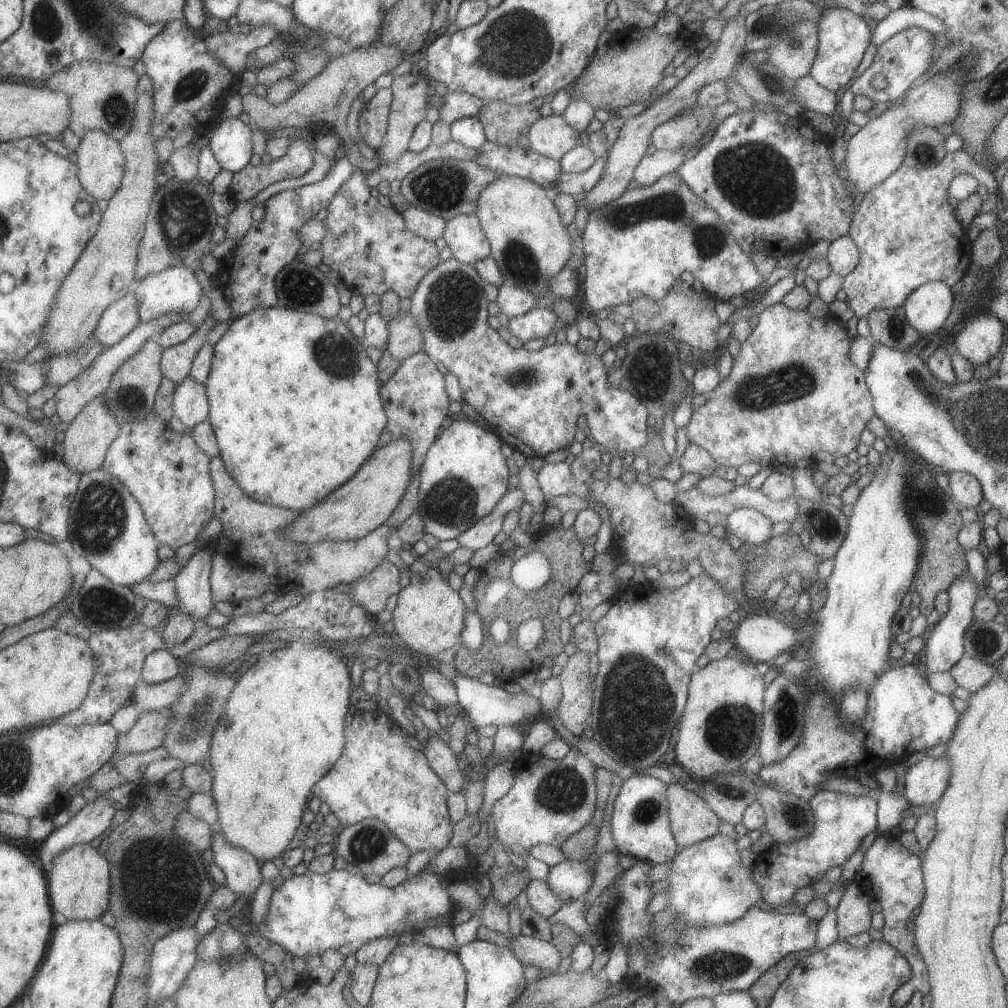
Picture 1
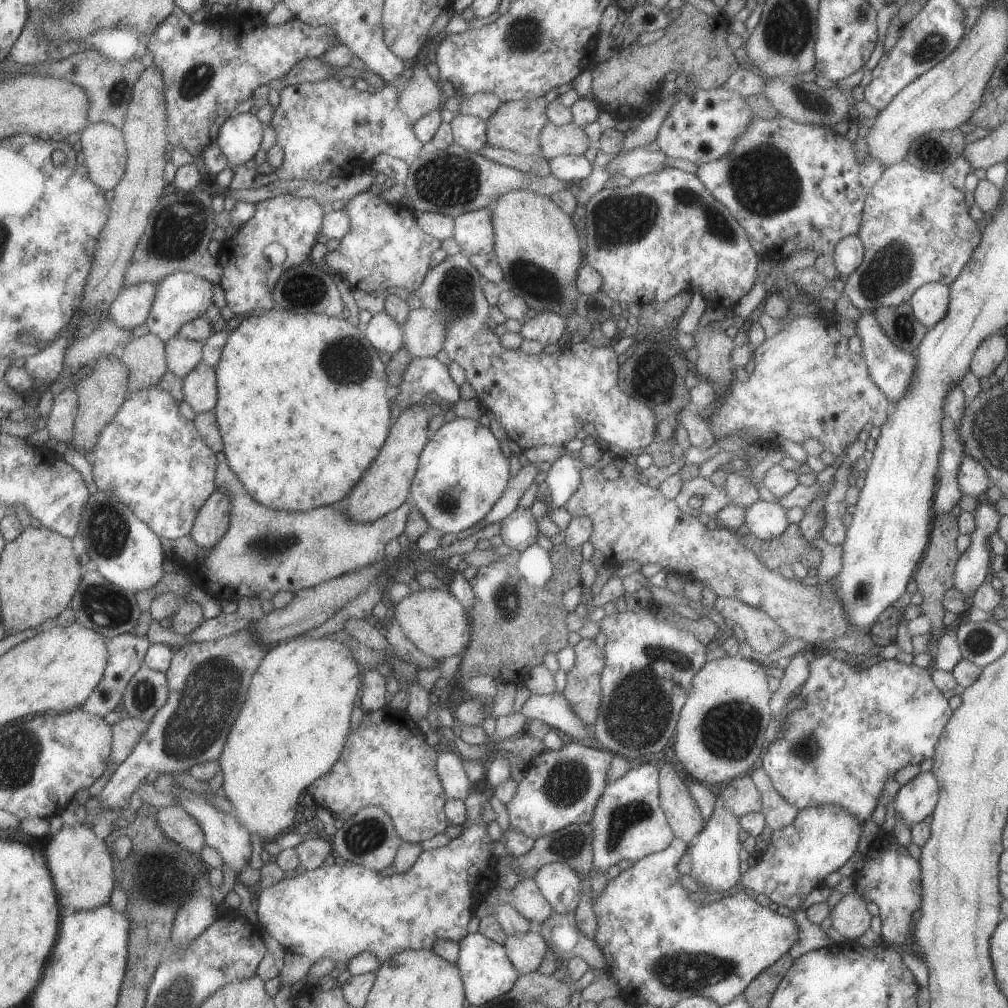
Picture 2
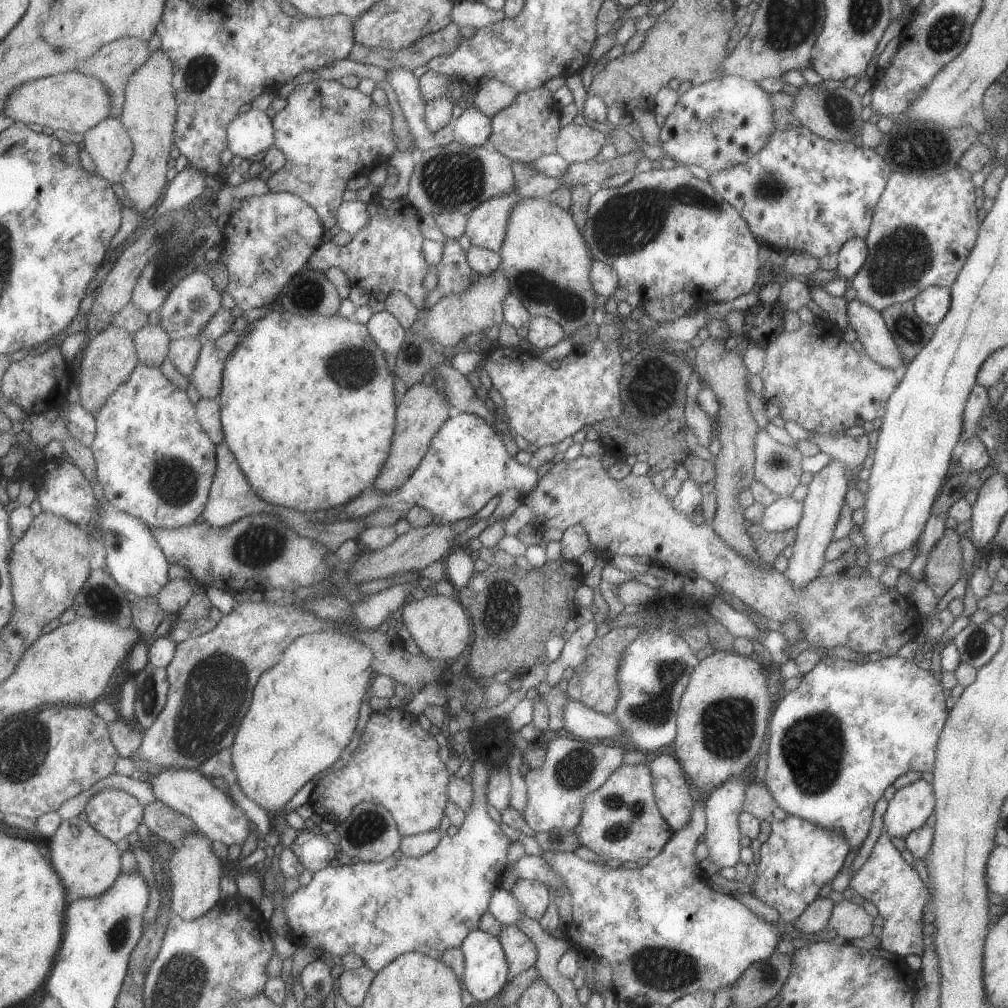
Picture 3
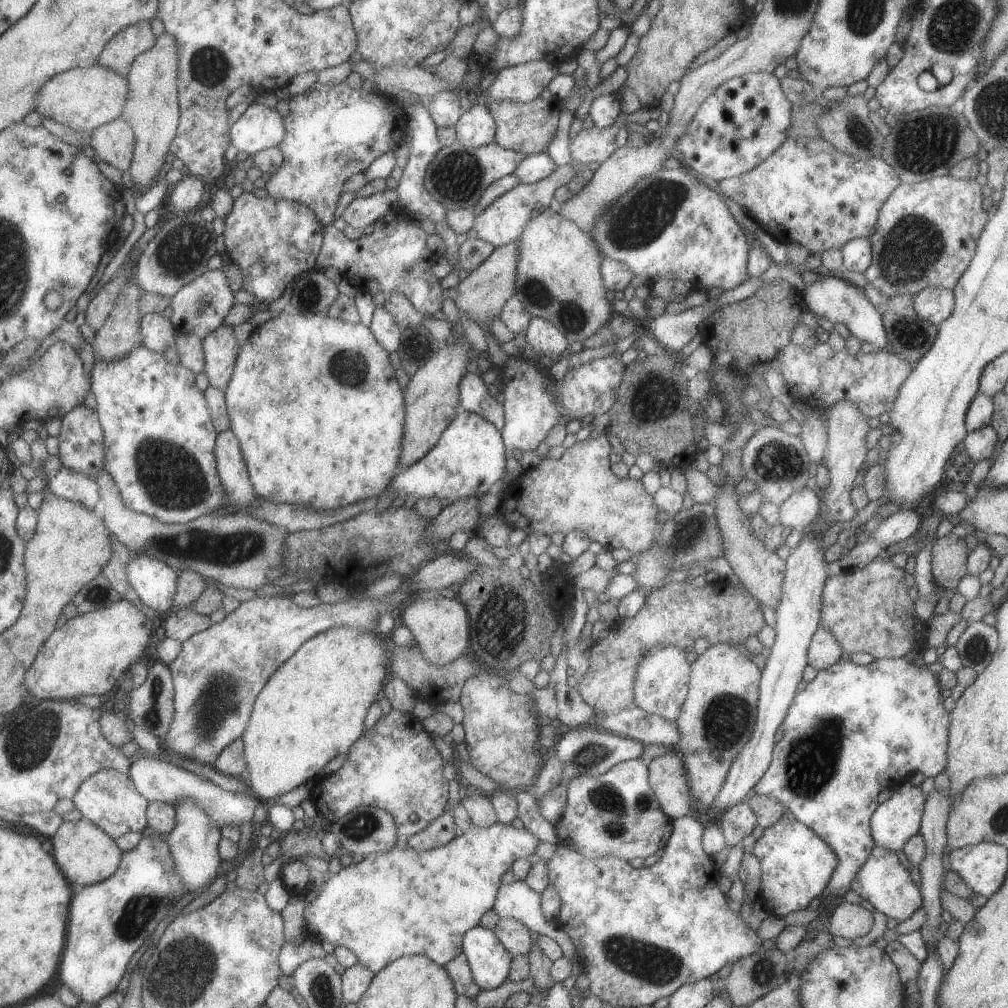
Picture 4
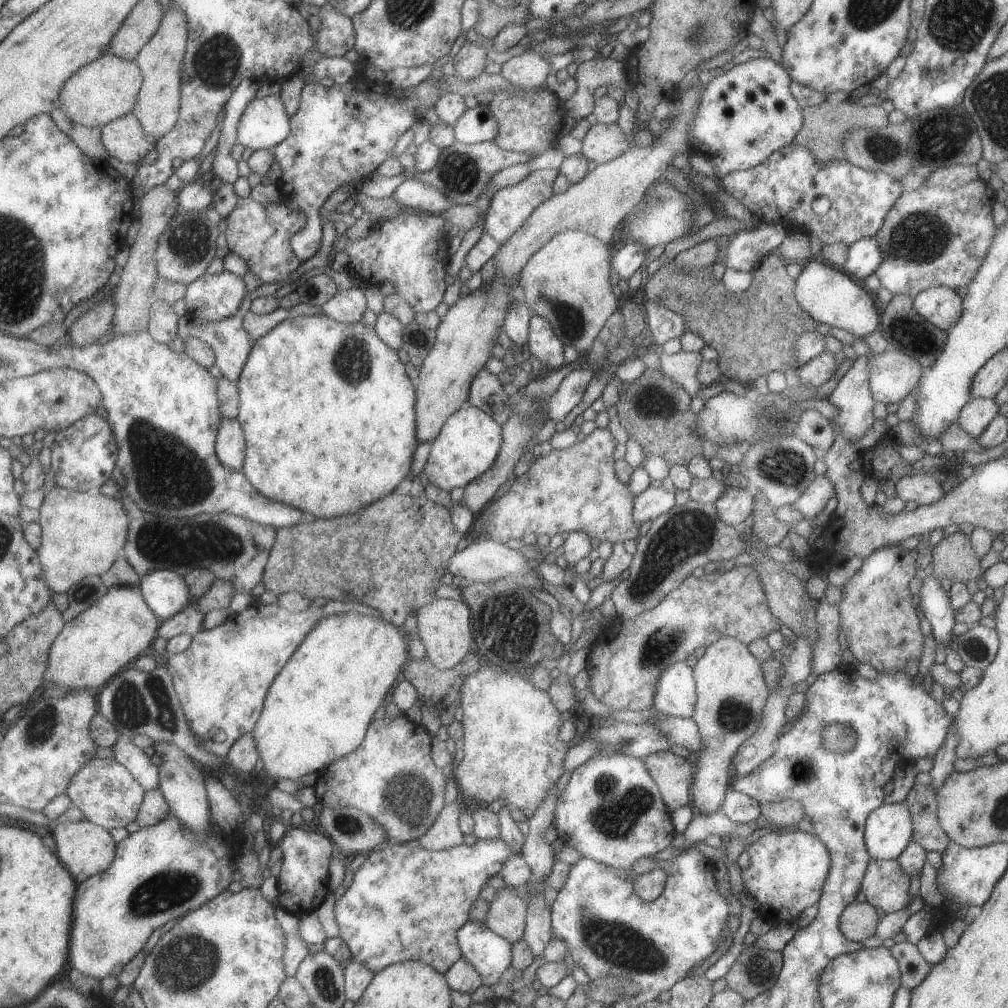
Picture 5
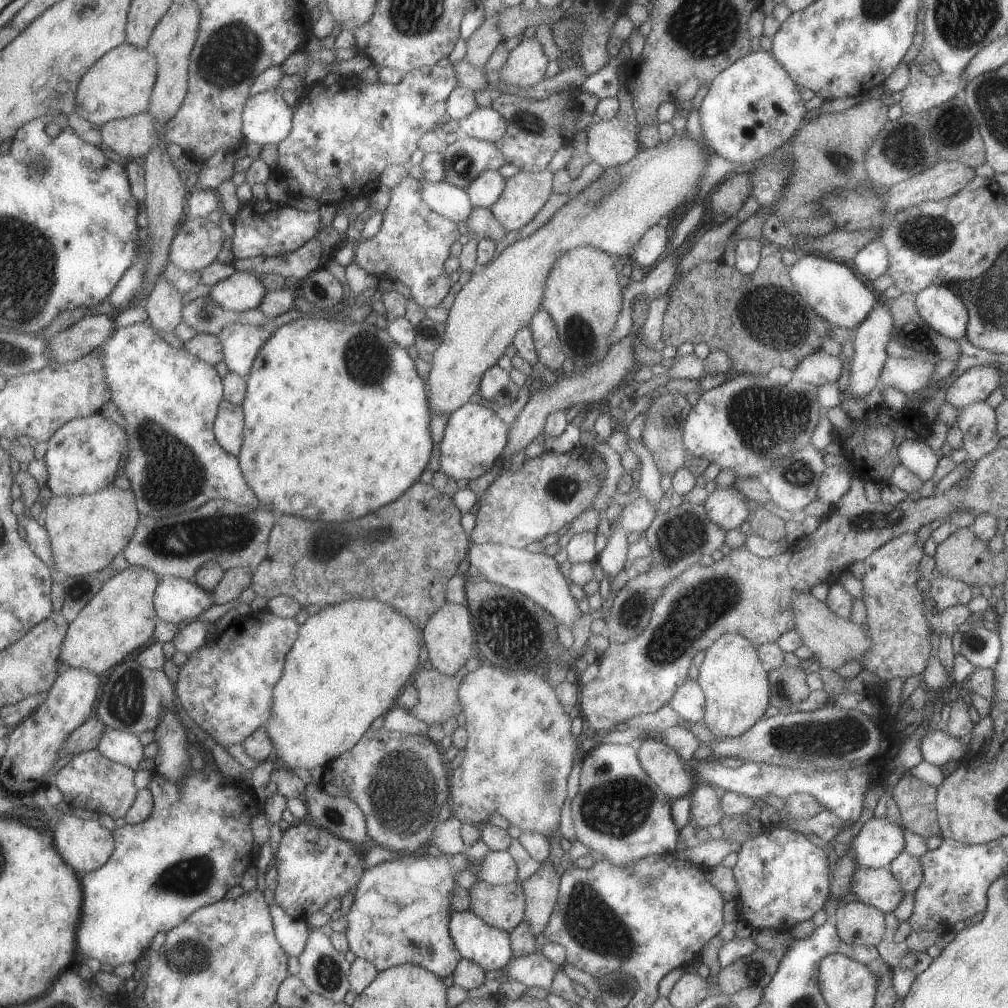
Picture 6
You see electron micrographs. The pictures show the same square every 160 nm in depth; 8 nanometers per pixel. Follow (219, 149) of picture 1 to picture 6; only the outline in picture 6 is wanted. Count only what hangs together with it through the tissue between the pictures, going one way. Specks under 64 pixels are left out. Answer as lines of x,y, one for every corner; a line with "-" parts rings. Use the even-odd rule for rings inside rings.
279,90
261,91
249,96
241,114
241,136
245,144
263,147
277,145
292,128
293,109
289,108

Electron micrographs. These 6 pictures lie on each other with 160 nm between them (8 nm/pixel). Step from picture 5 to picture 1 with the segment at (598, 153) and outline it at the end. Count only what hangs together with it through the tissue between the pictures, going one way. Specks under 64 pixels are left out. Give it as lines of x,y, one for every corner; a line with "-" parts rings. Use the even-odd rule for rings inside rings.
561,115
539,117
528,132
529,148
556,161
579,144
578,132

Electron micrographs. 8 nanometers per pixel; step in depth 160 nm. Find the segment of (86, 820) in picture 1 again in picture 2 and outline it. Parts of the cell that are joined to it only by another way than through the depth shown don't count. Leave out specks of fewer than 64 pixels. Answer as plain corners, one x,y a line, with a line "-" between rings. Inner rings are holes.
249,621
243,628
227,636
219,637
217,640
187,643
173,650
169,666
164,672
168,686
166,703
155,712
131,752
114,768
112,776
97,796
102,807
106,809
128,807
133,790
141,784
141,780
145,779
151,770
159,774
175,775
186,773
196,764
218,760
230,728
243,706
246,690
255,669
261,664
267,651
273,648
273,645
264,643
256,637
254,624
255,622

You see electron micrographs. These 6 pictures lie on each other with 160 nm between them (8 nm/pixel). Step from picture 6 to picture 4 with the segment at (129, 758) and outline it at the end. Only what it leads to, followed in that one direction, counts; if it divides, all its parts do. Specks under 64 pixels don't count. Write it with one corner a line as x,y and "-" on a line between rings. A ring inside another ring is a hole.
149,754
131,762
126,772
139,794
146,798
147,801
159,801
174,806
179,799
191,799
209,815
209,818
219,828
224,824
239,827
242,822
252,822
253,809
259,802
251,792
232,793
223,790
207,779
198,777
196,774
179,768
173,763
151,757

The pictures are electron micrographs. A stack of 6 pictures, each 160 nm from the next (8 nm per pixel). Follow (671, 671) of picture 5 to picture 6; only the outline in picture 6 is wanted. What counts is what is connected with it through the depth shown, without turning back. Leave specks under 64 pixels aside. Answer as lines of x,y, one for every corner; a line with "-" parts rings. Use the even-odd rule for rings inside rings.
688,680
673,692
667,702
682,722
700,722
703,720
704,697
695,680

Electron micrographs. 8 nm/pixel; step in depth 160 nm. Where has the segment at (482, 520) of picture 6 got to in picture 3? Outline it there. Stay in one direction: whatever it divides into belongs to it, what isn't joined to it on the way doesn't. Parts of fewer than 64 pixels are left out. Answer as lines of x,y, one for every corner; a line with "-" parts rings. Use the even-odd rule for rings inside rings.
580,454
576,456
573,460
560,461
555,463
551,469
546,473
538,477
537,484
535,488
532,488
526,493
522,493
521,501
527,508
531,509
533,512
531,525
534,526
535,530
543,532
548,528
559,528
559,530
564,531
573,525
581,525
583,530
588,536
588,541
590,542
590,549
593,551
596,557
601,558
603,561
609,561
612,556
649,556
652,563
659,564
664,568
673,570
675,573
680,573
683,576
691,577
701,577
708,580
713,586
717,584
725,592
729,592
734,596
737,596
741,602
744,602
749,606
755,613
758,613
761,617
765,617
771,620
777,620
777,622
782,623
787,619
793,617
799,621
802,626
804,640
807,640
810,645
815,645
816,647
823,647
824,649
833,649
834,646
845,646
853,652
861,653
865,658
870,652
877,652
881,657
894,657
897,654
897,650
907,644
909,641
914,641
922,636
923,632
923,622
920,614
915,610
915,607
911,604
909,599
905,597
904,594
900,594
895,587
885,587
883,583
879,581
878,578
869,576
867,573
851,571
842,571
840,573
830,574
824,577
815,577
810,580
809,584
806,584
802,589
796,589
784,576
773,568
762,569
761,567
755,567
749,561
744,559
739,553
736,553
729,545
726,545
714,532
710,525
705,523
697,525
691,521
691,516
684,515
683,513
677,512
672,507
672,500
666,497
663,492
656,490
651,483
651,479
647,475
634,475
629,473
620,479
611,478
608,472
601,465
601,455
590,455
586,456

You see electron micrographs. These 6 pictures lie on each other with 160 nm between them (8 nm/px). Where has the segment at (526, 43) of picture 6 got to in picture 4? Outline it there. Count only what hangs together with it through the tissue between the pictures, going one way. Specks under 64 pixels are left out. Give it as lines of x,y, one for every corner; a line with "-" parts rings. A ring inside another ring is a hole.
543,59
527,61
499,69
493,83
487,88
489,90
488,100
500,101
501,99
507,99
513,102
519,101
520,103
529,102
539,96
542,88
546,88
557,73
557,66

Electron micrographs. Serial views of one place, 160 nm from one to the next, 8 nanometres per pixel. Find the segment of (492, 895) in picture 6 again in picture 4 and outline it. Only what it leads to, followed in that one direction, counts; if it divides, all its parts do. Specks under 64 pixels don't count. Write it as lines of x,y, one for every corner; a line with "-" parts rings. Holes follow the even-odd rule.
500,918
492,928
495,936
511,956
527,955
533,934
516,918

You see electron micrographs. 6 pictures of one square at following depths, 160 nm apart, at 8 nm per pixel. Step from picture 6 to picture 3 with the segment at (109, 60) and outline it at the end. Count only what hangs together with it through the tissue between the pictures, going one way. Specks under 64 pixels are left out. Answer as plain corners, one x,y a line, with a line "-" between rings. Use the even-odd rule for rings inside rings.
79,71
41,77
14,88
6,98
2,115
15,122
37,124
55,131
82,134
110,114
110,96
100,80

